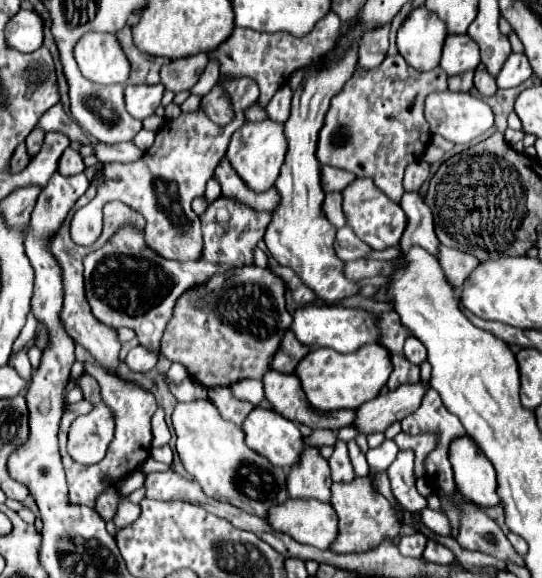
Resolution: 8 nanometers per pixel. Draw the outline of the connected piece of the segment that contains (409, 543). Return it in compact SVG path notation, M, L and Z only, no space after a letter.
M415 531L415 533L399 537L397 547L399 547L401 555L405 555L405 557L421 557L423 549L425 549L425 543L427 543L427 537L423 533Z

